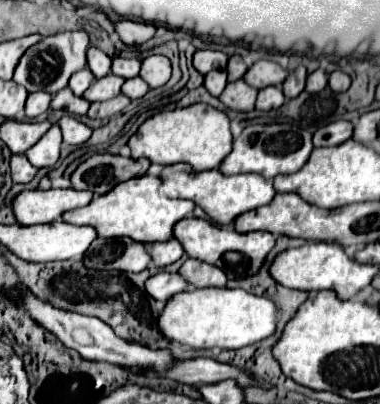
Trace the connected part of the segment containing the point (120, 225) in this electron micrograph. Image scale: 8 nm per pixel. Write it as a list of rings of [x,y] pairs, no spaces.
[[[153,165],[145,175],[119,183],[115,189],[111,189],[111,193],[95,197],[87,207],[67,211],[67,215],[63,215],[63,221],[73,225],[91,225],[99,231],[101,237],[131,237],[141,243],[171,239],[175,223],[191,215],[195,203],[165,197],[161,193],[161,171],[163,165]]]

